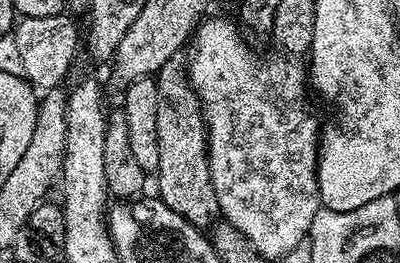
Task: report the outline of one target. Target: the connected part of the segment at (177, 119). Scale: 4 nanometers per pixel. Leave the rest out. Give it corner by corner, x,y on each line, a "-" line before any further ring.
181,56
168,59
156,74
156,139
160,143
157,196
172,207
178,217
188,219
188,223
198,229
209,230
219,211
206,147
206,117
200,99
190,85
187,62

